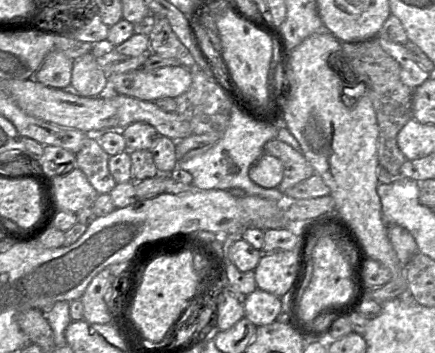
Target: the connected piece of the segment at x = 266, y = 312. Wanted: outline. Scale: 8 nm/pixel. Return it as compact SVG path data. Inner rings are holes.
M258 288L246 296L244 316L256 327L273 323L280 312L280 297Z

